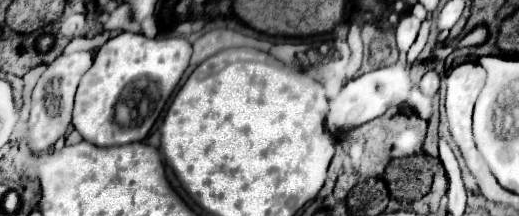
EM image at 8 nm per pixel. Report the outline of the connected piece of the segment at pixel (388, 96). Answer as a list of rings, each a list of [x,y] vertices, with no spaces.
[[[399,61],[391,67],[383,67],[371,73],[365,73],[357,79],[351,79],[341,93],[331,101],[331,109],[327,113],[327,129],[337,135],[341,131],[351,131],[379,115],[383,115],[391,105],[401,105],[411,89],[411,79],[409,79],[409,65],[405,61]]]

